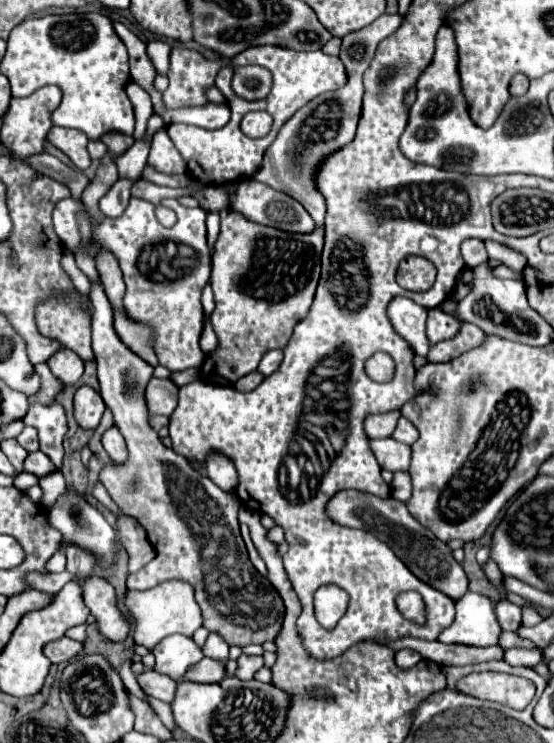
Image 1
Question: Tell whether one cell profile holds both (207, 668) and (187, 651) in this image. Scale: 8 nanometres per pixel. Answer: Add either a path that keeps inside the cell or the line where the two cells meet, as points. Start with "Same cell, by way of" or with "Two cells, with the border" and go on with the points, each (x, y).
Two cells, with the border (182, 680), (183, 674), (186, 673), (186, 671), (192, 665), (196, 665), (196, 663), (198, 663), (198, 661), (201, 661), (204, 657)

